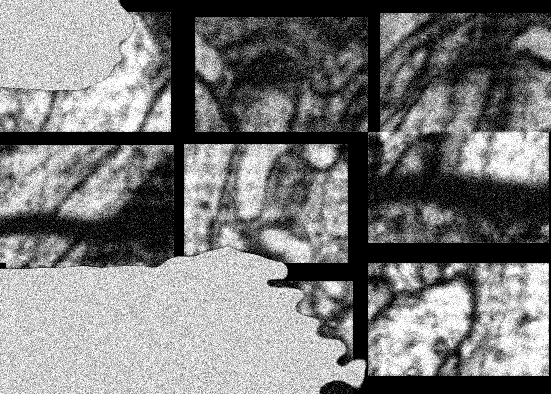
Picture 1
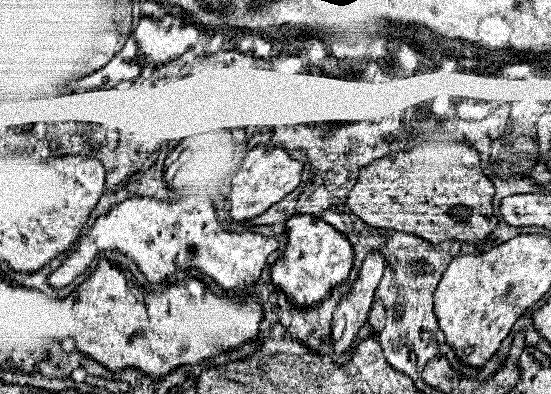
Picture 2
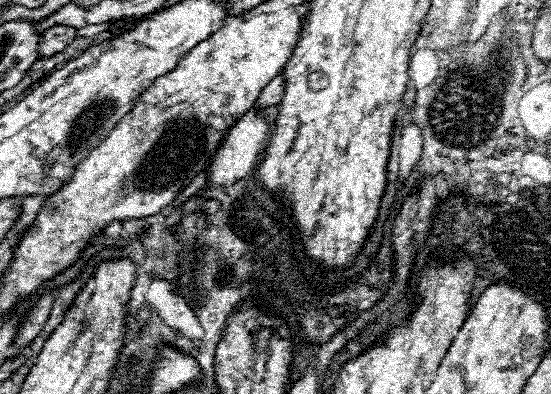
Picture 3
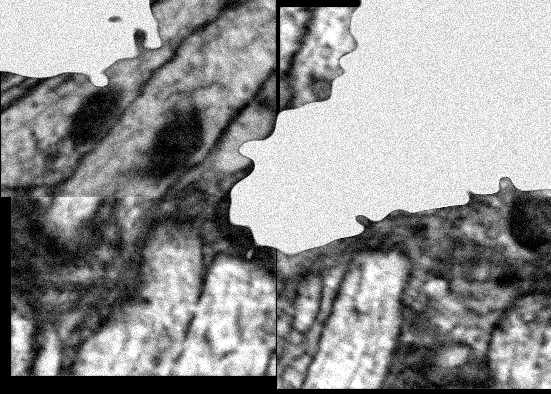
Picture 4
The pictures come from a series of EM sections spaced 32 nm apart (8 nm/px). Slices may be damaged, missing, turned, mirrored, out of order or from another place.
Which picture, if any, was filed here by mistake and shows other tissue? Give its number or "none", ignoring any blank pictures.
2

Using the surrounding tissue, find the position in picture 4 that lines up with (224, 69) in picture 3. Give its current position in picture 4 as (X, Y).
(220, 60)

